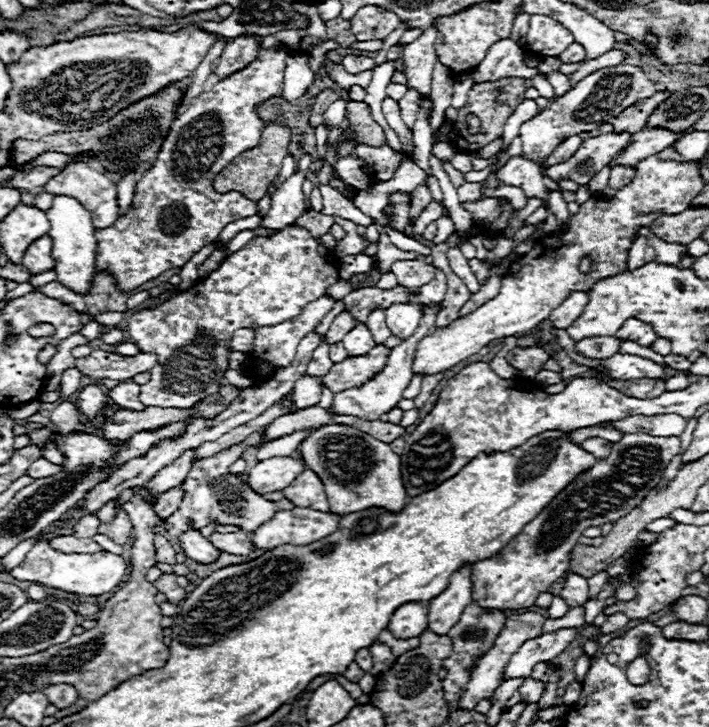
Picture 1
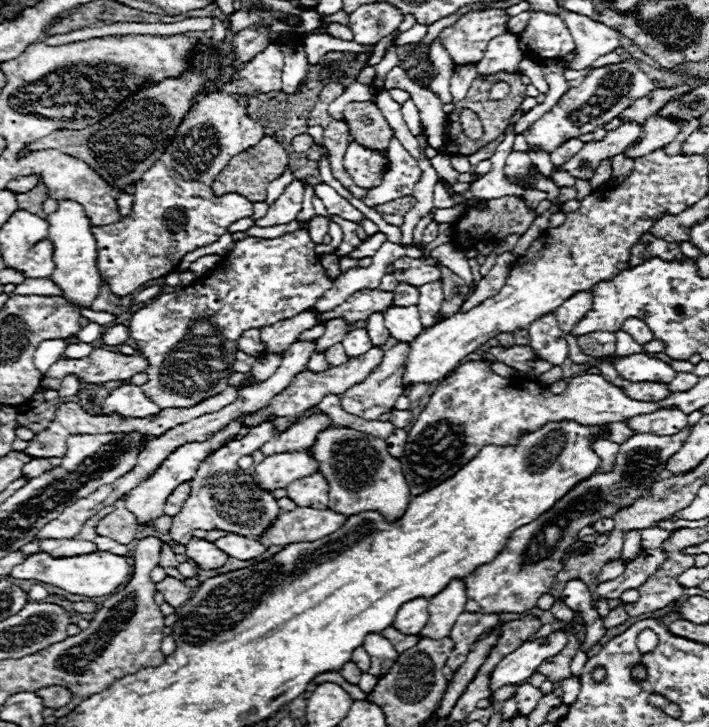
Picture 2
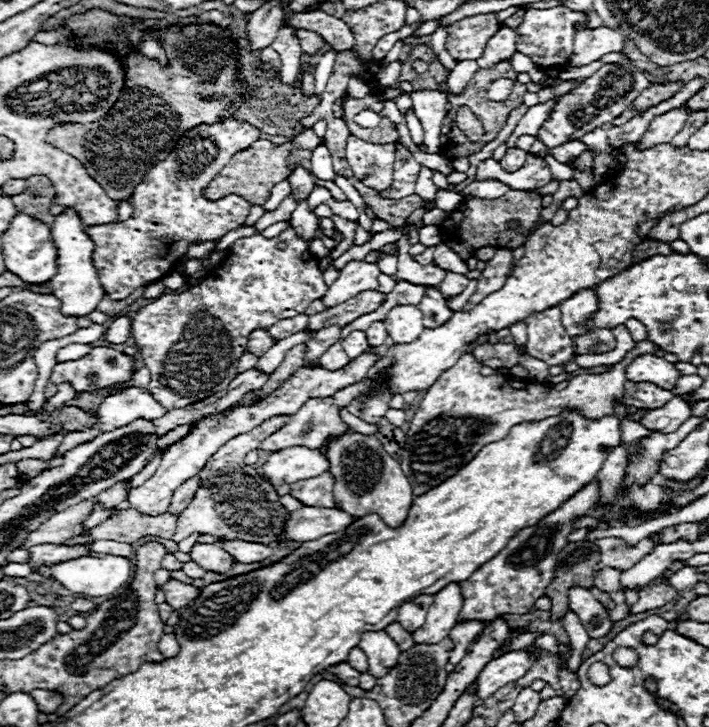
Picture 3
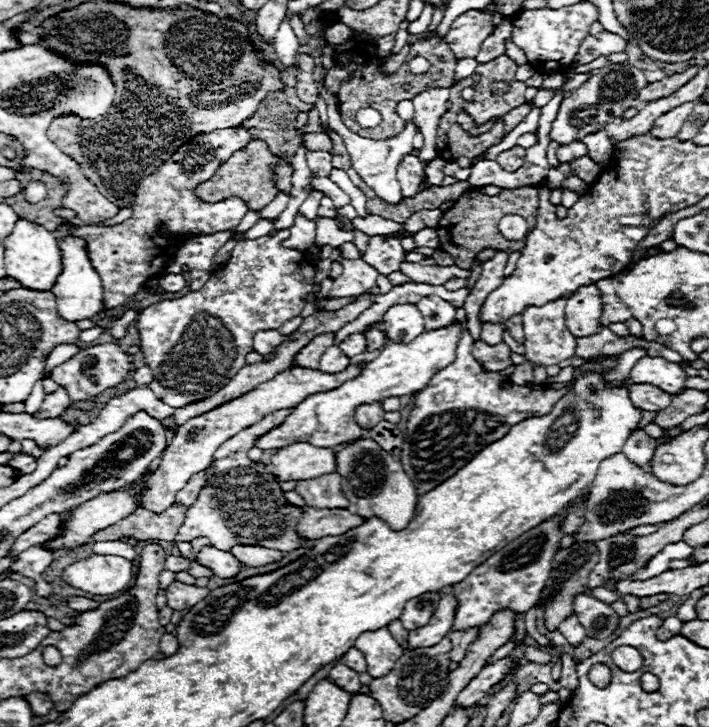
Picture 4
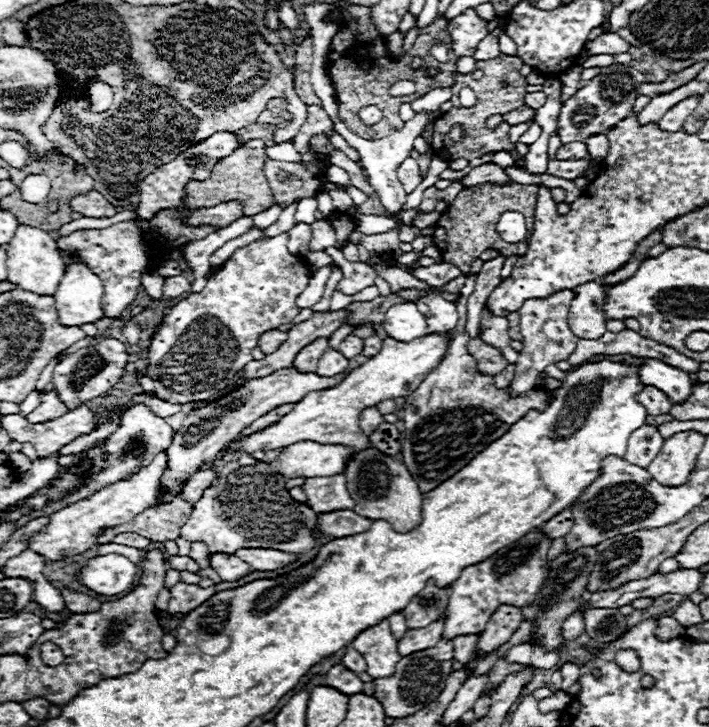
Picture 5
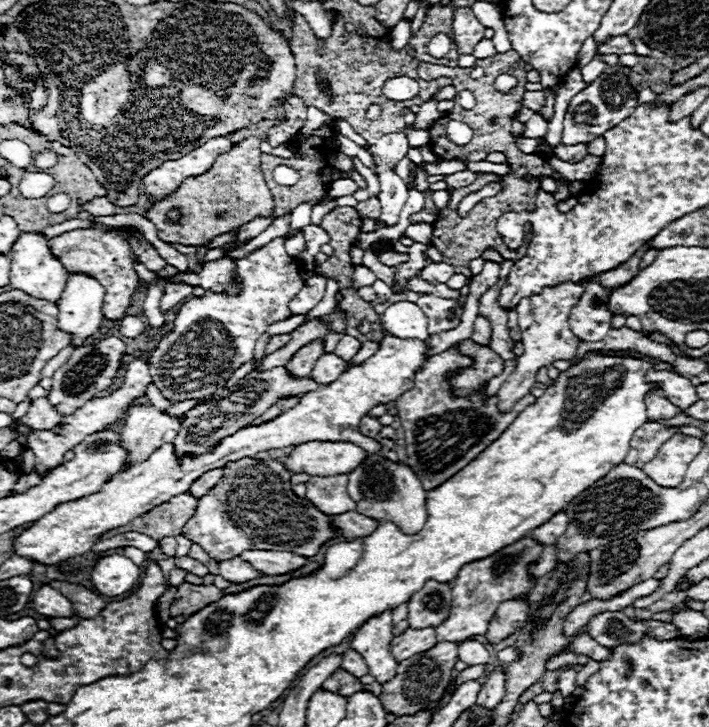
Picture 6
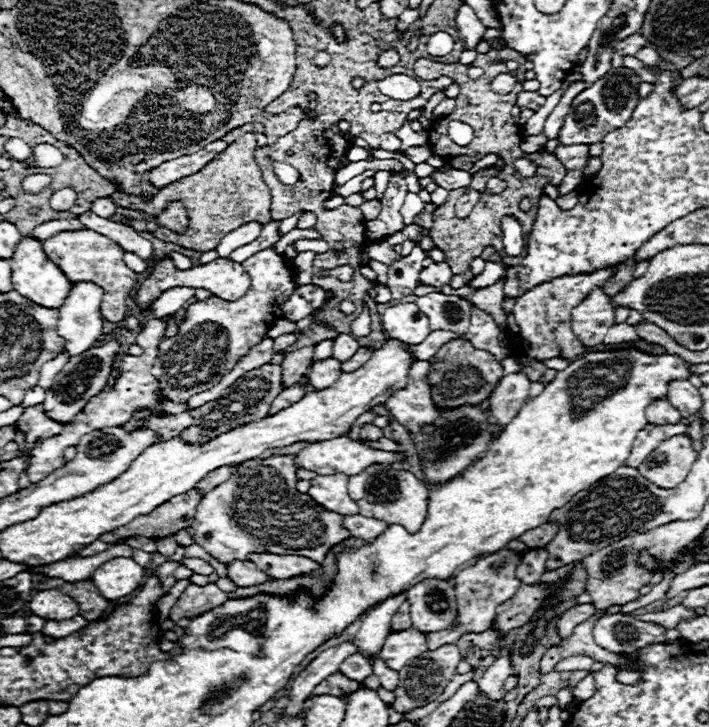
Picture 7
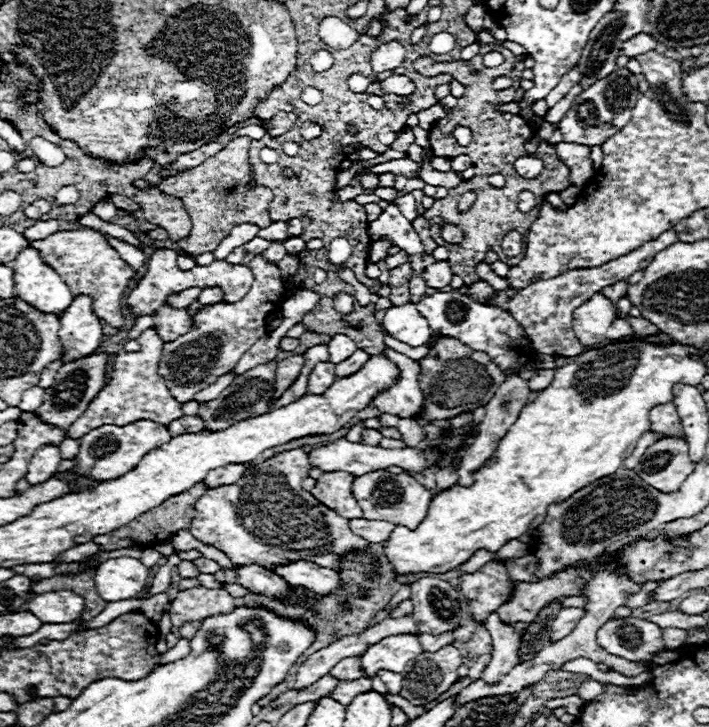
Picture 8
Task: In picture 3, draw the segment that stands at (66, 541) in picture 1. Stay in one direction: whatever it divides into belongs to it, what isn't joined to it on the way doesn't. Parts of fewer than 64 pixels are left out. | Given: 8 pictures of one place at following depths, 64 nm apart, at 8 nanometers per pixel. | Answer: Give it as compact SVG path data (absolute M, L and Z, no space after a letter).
M40 544L30 548L30 558L28 564L36 568L36 564L56 564L60 560L66 560L70 556L84 556L86 548L84 546L58 546L58 544Z

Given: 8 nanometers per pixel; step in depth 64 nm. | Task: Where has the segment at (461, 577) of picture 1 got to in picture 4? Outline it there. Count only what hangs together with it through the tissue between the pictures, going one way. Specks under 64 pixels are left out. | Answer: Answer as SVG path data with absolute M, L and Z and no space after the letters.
M444 592L432 620L426 626L408 632L408 648L406 650L426 648L426 646L438 644L448 634L448 630L452 626L454 606L456 606L456 602L454 602L452 592Z

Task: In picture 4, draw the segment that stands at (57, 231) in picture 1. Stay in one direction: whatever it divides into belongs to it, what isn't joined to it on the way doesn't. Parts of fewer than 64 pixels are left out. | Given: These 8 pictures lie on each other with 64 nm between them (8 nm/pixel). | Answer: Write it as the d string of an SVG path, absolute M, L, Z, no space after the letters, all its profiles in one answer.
M62 224L58 228L58 232L62 234L60 238L60 250L62 250L62 274L56 280L52 294L58 300L58 314L68 320L68 322L78 322L78 320L90 320L96 314L102 312L102 282L100 276L96 274L96 270L92 268L88 254L86 254L86 246L84 240L80 238L72 238L72 224Z

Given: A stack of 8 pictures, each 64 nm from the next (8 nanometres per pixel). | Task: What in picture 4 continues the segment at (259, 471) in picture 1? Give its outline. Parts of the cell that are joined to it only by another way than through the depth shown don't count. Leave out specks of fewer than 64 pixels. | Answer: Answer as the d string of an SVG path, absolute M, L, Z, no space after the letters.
M296 442L272 456L270 472L278 480L308 480L336 470L336 448L316 448L308 442Z

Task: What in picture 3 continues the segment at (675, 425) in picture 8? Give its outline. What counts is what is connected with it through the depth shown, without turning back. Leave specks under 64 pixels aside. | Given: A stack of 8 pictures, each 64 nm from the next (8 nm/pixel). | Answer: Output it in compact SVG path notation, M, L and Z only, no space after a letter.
M624 384L624 392L626 392L626 404L630 406L638 406L638 408L646 408L646 410L654 410L654 408L662 408L664 404L668 404L668 400L674 398L672 392L658 388L656 384Z

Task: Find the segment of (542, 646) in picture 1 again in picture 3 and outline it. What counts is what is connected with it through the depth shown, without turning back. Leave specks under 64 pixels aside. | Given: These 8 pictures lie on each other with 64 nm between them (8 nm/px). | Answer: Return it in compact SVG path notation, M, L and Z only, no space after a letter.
M516 650L488 662L486 668L480 672L480 676L476 678L476 694L482 700L486 700L498 688L506 686L508 682L518 680L536 662L536 656L538 656L536 652Z

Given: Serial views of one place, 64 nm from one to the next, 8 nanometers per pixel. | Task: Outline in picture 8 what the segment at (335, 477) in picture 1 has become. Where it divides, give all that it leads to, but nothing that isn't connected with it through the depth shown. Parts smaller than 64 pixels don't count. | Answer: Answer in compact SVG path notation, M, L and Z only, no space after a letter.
M376 470L376 472L362 474L354 480L352 492L354 492L358 504L364 508L364 518L388 520L398 526L408 526L410 530L414 530L426 518L426 512L428 512L428 506L432 500L432 494L424 486L420 486L414 480L414 476L410 476L408 472L388 474L384 470Z

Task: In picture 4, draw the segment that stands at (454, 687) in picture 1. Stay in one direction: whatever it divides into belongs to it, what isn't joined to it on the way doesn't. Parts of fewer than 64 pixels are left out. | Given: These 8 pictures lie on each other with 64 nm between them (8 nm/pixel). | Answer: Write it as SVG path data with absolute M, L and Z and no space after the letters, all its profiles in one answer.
M476 628L466 630L466 632L450 632L448 638L452 640L452 646L454 646L452 652L450 652L450 660L452 660L452 662L464 660L466 650L468 650L468 646L476 640L476 636L478 636L478 630L476 630Z

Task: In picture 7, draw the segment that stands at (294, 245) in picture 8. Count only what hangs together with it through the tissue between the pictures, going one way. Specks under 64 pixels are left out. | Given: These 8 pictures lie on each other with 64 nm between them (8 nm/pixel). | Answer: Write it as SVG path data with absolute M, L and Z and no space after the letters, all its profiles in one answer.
M298 240L295 242L295 249L296 251L303 252L303 251L314 251L314 252L326 252L330 246L326 244L324 240Z

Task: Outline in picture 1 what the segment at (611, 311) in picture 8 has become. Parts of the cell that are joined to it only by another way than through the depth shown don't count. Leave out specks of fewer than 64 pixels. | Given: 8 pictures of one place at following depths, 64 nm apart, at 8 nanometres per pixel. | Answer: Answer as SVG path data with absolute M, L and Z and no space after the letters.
M572 292L572 294L568 296L568 300L564 300L564 302L560 304L560 308L552 310L552 314L548 316L548 320L550 320L556 328L566 330L568 326L572 326L572 322L574 322L576 318L580 318L580 314L584 312L586 304L588 304L588 294L586 294L586 292Z

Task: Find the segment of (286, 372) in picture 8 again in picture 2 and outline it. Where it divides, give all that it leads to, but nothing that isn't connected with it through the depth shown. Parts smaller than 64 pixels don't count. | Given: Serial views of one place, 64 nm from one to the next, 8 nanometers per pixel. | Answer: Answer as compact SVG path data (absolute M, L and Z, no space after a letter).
M336 318L336 320L330 320L326 324L326 330L324 334L314 342L316 344L316 352L322 352L322 350L328 350L332 344L336 342L342 342L342 338L346 336L346 320L342 318Z

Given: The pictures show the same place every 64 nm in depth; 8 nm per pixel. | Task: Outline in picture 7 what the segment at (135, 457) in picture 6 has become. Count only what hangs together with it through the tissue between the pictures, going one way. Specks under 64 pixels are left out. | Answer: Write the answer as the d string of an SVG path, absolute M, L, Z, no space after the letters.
M176 414L176 416L168 416L164 420L156 418L156 416L148 416L142 420L142 424L150 424L156 426L162 432L162 440L170 440L174 436L180 436L180 432L188 426L194 424L194 418L190 414Z

